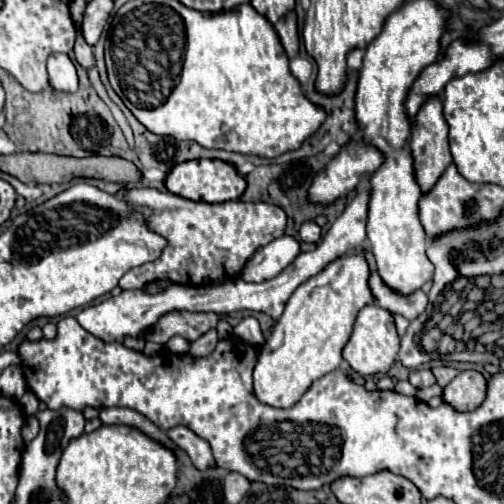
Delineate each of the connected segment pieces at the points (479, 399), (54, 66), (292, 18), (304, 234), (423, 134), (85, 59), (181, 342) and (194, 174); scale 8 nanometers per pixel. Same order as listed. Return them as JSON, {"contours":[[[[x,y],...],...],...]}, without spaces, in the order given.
{"contours":[[[[476,370],[460,372],[446,388],[444,388],[444,402],[454,406],[456,410],[476,410],[486,398],[486,378]]],[[[52,54],[48,58],[48,74],[50,86],[60,92],[76,92],[78,90],[78,74],[68,54]]],[[[288,12],[284,18],[280,18],[274,24],[280,42],[288,54],[288,58],[296,58],[298,56],[298,48],[300,48],[300,38],[298,38],[298,24],[296,24],[296,12]]],[[[304,222],[300,228],[302,242],[318,242],[320,240],[320,226],[316,222]]],[[[428,96],[424,100],[424,104],[420,106],[418,114],[414,116],[410,150],[412,150],[412,158],[414,158],[416,180],[422,188],[422,192],[428,192],[436,184],[436,180],[442,176],[446,166],[452,162],[450,150],[448,150],[448,124],[442,116],[442,98],[440,96]]],[[[78,36],[76,38],[76,44],[74,44],[74,54],[76,54],[76,60],[80,62],[80,66],[82,68],[92,68],[94,64],[96,64],[96,60],[94,60],[94,54],[92,54],[92,46],[88,46],[86,42],[84,42],[84,38],[82,36]]],[[[172,336],[168,342],[166,342],[166,350],[172,352],[172,354],[186,354],[188,352],[188,346],[190,342],[180,338],[180,336]]],[[[188,160],[170,170],[166,178],[166,188],[172,194],[178,194],[188,200],[220,204],[226,200],[238,200],[246,190],[246,180],[238,174],[238,170],[232,164],[224,160]]]]}

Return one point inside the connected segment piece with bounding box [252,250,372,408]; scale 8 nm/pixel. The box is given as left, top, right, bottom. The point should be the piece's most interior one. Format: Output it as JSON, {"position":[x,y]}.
{"position":[306,342]}

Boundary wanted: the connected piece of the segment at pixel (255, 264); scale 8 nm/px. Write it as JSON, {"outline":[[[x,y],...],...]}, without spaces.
{"outline":[[[280,236],[256,250],[242,270],[244,282],[264,282],[274,278],[300,254],[300,242],[294,236]]]}

